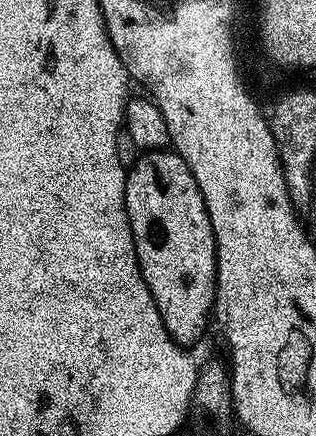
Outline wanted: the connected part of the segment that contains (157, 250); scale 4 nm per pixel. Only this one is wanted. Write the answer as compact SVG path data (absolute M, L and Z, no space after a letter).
M164 148L162 150L153 150L150 152L140 153L139 159L135 161L135 165L127 170L127 187L125 188L125 196L123 203L127 209L127 219L131 225L133 232L133 240L135 241L135 251L137 252L137 260L141 268L141 276L145 280L145 284L149 288L149 292L153 296L153 300L157 304L157 312L161 316L161 320L165 324L165 328L169 332L169 336L173 341L179 343L180 346L190 347L190 342L195 342L207 330L207 321L212 321L213 307L215 304L215 237L213 236L213 228L211 221L207 215L207 209L203 203L201 192L197 188L197 180L193 176L193 172L189 172L189 168L185 164L185 160L175 153L174 149Z

